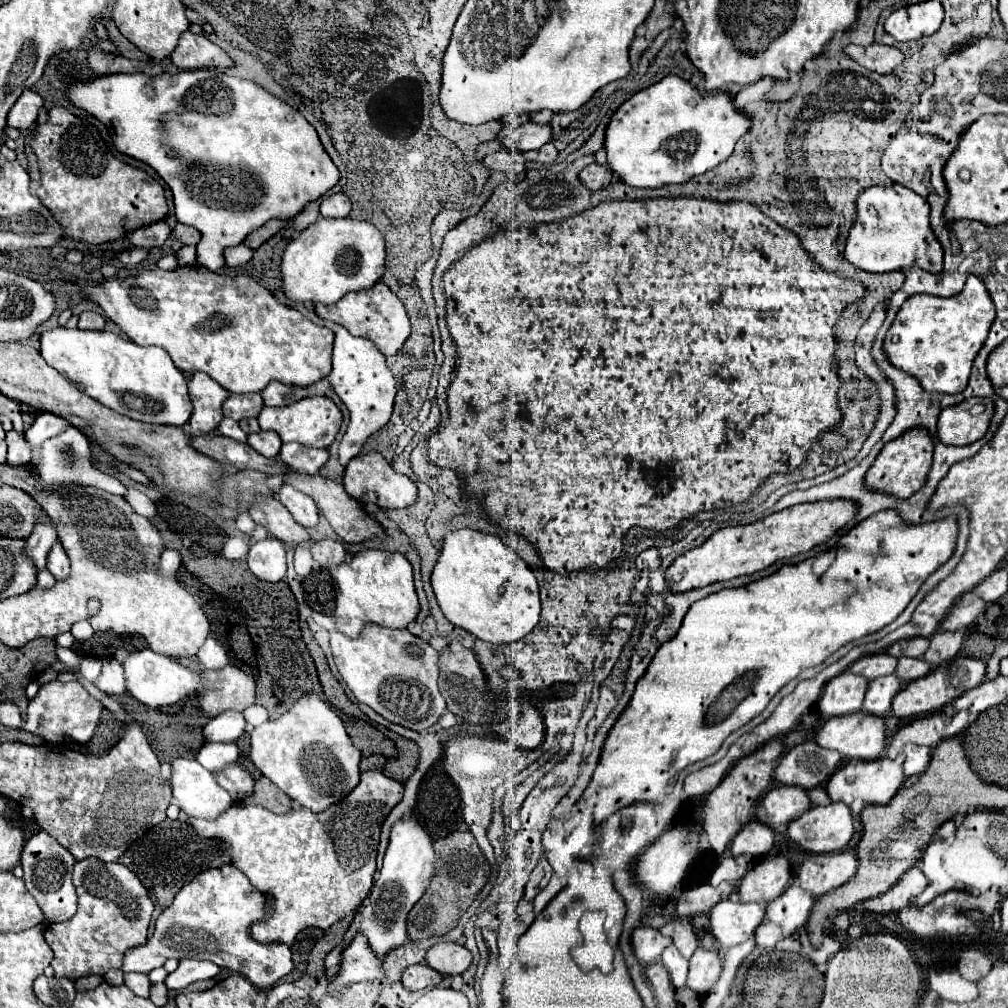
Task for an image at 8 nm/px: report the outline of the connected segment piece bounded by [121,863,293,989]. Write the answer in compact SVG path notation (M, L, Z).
M221 865L217 869L207 869L195 875L195 879L185 885L173 899L173 903L157 917L155 923L155 933L149 937L149 941L141 947L129 949L123 957L121 971L137 971L137 973L149 973L155 967L163 967L163 963L169 957L175 959L207 959L213 961L219 967L231 969L235 973L241 973L247 977L255 987L267 989L275 985L281 977L285 977L291 969L291 949L285 943L257 943L251 937L251 925L261 921L265 917L265 897L259 893L249 879L245 877L243 871L239 871L235 865Z

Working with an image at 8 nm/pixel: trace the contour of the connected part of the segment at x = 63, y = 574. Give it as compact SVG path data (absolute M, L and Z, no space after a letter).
M61 543L53 545L51 553L49 553L49 563L47 563L47 569L51 571L51 575L57 579L57 581L63 581L69 577L69 559L67 559L67 553L63 549Z

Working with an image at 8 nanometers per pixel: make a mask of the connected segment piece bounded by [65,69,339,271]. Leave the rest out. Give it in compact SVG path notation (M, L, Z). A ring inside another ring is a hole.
M221 69L161 75L113 73L71 83L65 89L65 97L103 125L111 125L111 139L119 153L147 163L161 175L173 191L179 223L191 225L201 233L197 263L211 271L223 267L223 251L227 247L243 243L253 229L259 229L269 219L293 219L307 203L323 197L339 181L339 169L323 149L317 131L297 109L257 83L231 77ZM221 169L237 171L245 177L217 177Z

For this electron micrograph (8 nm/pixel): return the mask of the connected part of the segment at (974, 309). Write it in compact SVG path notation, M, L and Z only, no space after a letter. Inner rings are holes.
M969 275L963 291L953 297L937 297L937 295L927 295L927 293L911 295L899 309L899 313L889 329L889 335L885 337L885 351L889 351L891 363L897 369L917 377L921 381L921 385L925 387L925 391L961 393L967 387L973 361L975 361L979 349L983 347L993 321L995 321L995 305L993 305L993 299L991 299L983 279L977 275Z

